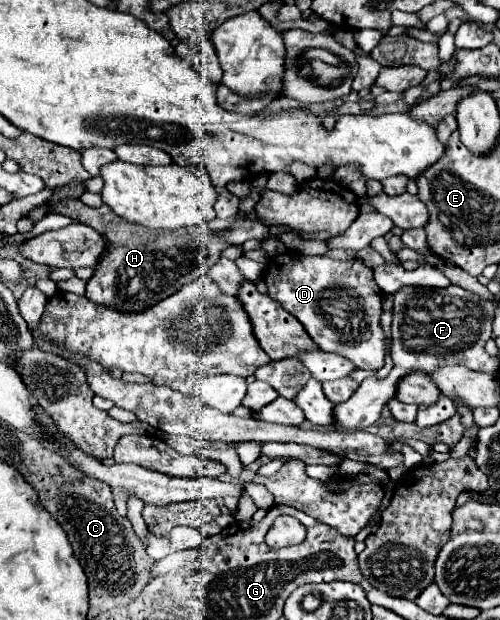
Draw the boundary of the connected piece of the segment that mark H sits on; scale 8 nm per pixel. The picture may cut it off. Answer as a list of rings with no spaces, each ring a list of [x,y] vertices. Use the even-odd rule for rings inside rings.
[[[62,199],[58,203],[46,201],[44,205],[46,213],[66,215],[102,233],[106,251],[94,267],[94,275],[88,281],[86,295],[92,297],[94,303],[110,305],[120,311],[142,311],[148,305],[170,297],[182,285],[206,275],[210,267],[220,259],[222,249],[230,247],[230,243],[222,241],[208,225],[178,231],[152,231],[142,229],[142,225],[120,221],[120,217],[114,217],[114,213],[110,213],[108,205],[92,209],[78,199]]]

